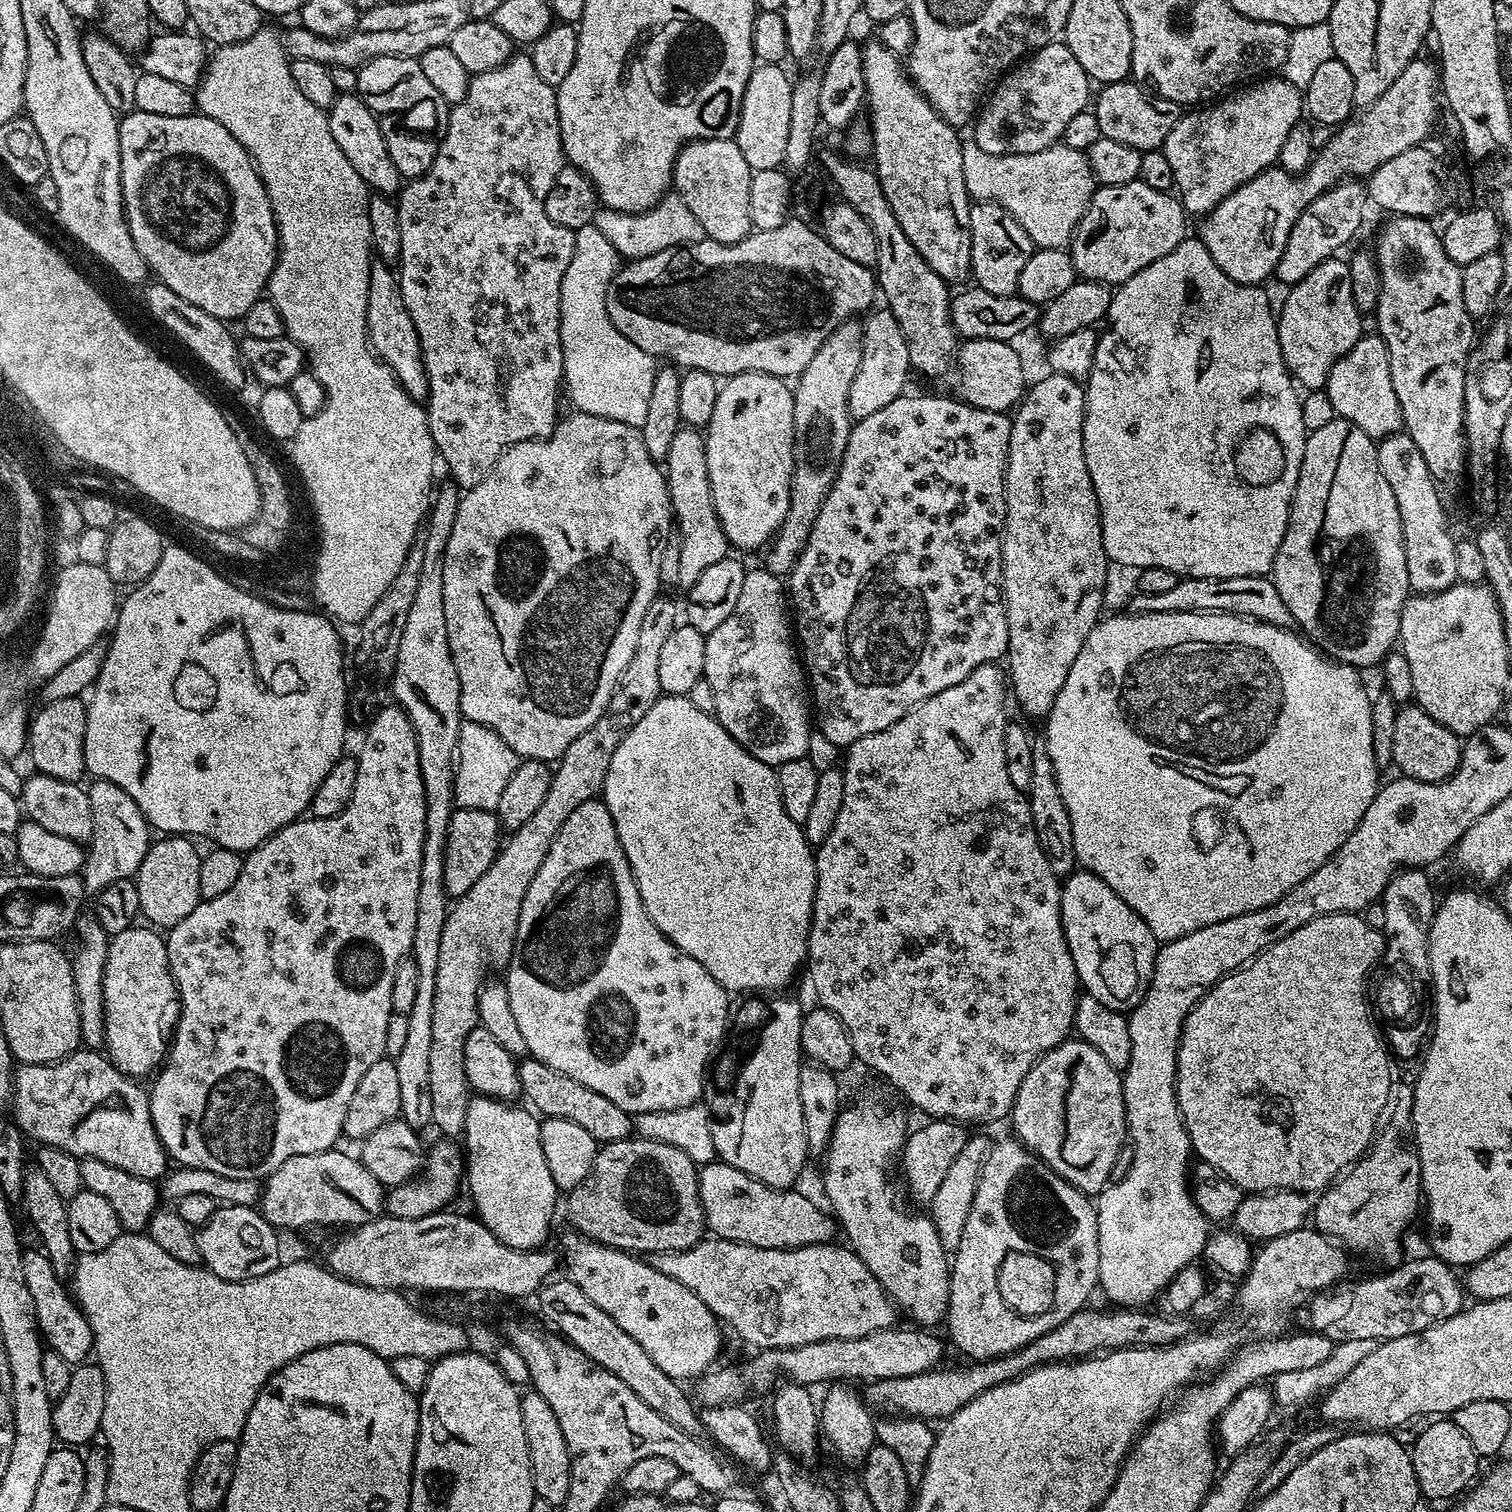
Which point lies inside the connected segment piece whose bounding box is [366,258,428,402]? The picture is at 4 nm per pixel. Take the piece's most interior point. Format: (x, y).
(391, 333)

